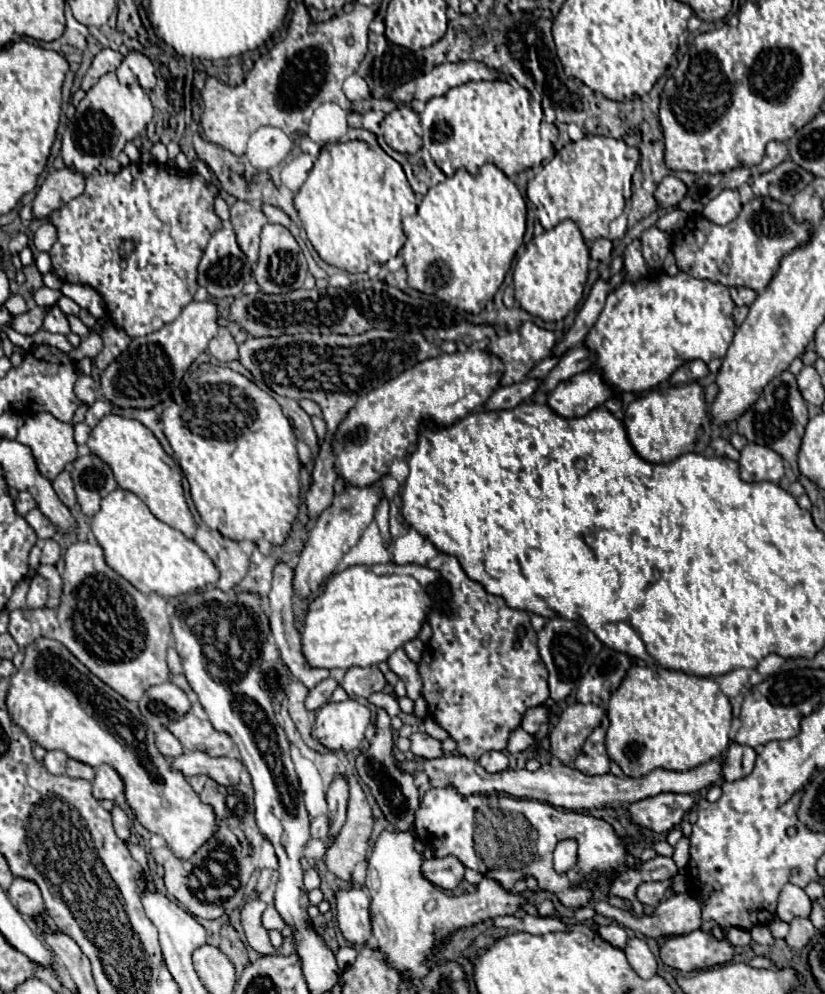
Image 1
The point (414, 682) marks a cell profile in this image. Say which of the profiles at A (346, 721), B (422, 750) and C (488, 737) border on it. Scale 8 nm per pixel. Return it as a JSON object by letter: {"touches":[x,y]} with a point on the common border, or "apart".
{"A":"apart","B":"apart","C":{"touches":[421,678]}}

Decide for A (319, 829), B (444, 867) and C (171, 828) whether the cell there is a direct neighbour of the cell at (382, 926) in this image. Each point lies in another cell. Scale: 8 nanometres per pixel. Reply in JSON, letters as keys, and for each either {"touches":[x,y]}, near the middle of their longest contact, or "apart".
{"A":"apart","B":{"touches":[427,878]},"C":"apart"}

